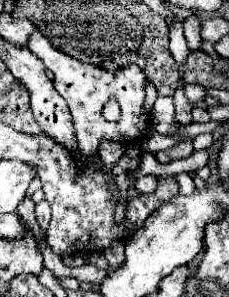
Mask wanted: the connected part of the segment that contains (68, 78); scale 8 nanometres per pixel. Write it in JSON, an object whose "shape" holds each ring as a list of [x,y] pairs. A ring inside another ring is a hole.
{"shape":[[[41,31],[33,33],[33,39],[29,39],[29,49],[45,63],[47,69],[51,69],[55,73],[53,85],[55,85],[57,93],[69,105],[69,111],[73,115],[75,133],[77,133],[79,151],[91,169],[99,171],[99,167],[101,167],[97,151],[103,141],[141,145],[149,137],[147,133],[149,133],[149,125],[151,125],[151,115],[145,109],[145,87],[149,81],[147,81],[145,71],[141,71],[141,67],[125,65],[125,67],[119,67],[115,73],[111,73],[111,71],[105,71],[95,65],[85,65],[85,63],[61,53],[59,49],[51,47],[49,39],[45,35],[41,35]],[[109,99],[117,99],[117,103],[121,105],[121,117],[117,123],[109,123],[103,117],[103,105]]]}

